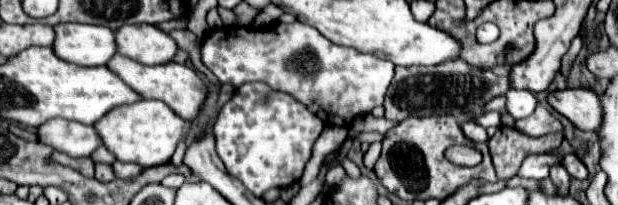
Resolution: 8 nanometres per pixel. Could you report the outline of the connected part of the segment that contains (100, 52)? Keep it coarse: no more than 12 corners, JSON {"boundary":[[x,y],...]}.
{"boundary":[[58,24],[54,52],[78,66],[116,54],[114,30]]}

